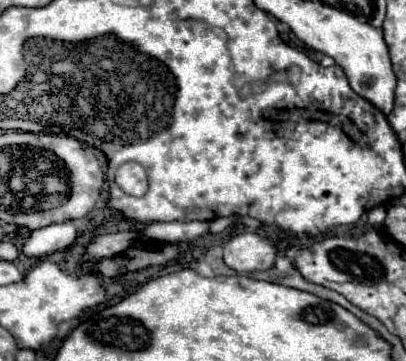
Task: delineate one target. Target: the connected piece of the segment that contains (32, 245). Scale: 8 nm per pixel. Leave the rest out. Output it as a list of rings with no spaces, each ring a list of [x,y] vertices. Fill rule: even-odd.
[[[72,221],[54,223],[32,231],[28,241],[22,247],[22,253],[28,257],[42,257],[54,251],[68,249],[74,243],[74,239],[76,239],[76,233],[74,233]]]

